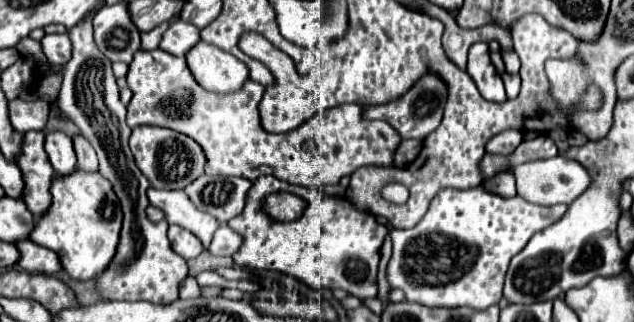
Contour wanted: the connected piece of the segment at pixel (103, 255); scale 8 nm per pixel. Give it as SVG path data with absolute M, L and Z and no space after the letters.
M75 170L67 178L55 178L51 194L53 204L47 216L43 216L43 220L37 220L31 240L57 252L63 270L73 280L95 280L109 268L119 244L123 214L111 184L107 184L107 180L103 180L99 172L89 174Z

